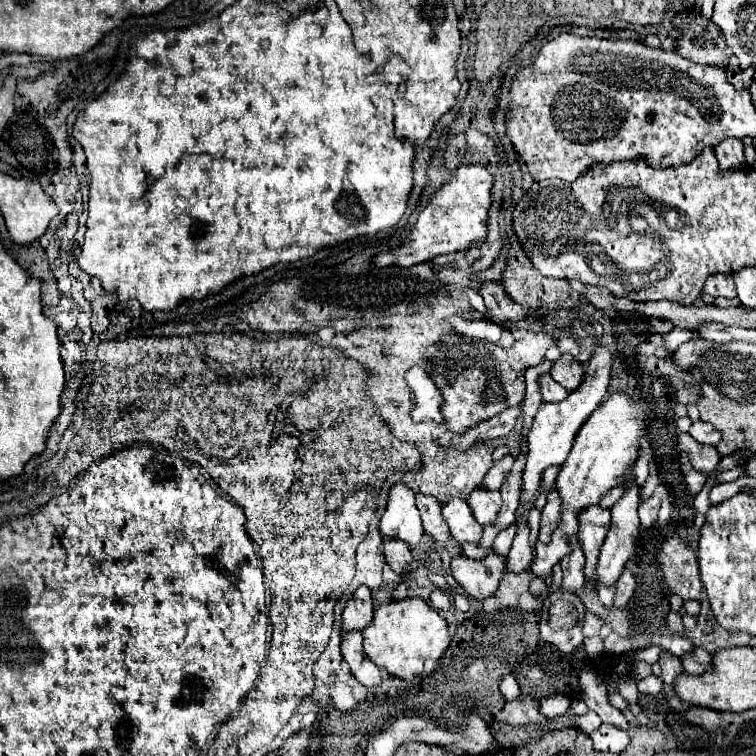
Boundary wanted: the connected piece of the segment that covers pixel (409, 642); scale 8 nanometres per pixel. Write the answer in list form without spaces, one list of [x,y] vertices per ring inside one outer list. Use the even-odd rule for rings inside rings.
[[[418,597],[378,605],[374,611],[374,621],[362,631],[362,637],[366,657],[378,667],[386,669],[388,675],[406,681],[420,675],[428,659],[440,659],[450,645],[448,623]]]

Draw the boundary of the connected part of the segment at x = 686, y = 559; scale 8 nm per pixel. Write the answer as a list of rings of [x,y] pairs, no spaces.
[[[678,535],[664,539],[656,553],[656,563],[660,563],[662,579],[672,595],[682,597],[682,601],[702,601],[696,551],[686,541],[682,541]]]

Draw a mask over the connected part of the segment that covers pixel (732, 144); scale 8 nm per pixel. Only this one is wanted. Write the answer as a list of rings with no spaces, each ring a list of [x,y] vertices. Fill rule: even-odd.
[[[730,137],[728,141],[722,141],[722,145],[716,145],[714,153],[716,153],[718,163],[720,163],[718,165],[720,173],[724,173],[728,169],[740,169],[746,163],[744,145],[740,139],[734,139],[734,137]]]

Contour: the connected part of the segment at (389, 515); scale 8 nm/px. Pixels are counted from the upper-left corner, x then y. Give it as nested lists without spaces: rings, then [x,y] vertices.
[[[394,485],[390,489],[388,507],[380,521],[380,533],[384,539],[400,539],[410,549],[422,539],[422,519],[414,503],[414,493],[406,485]]]

